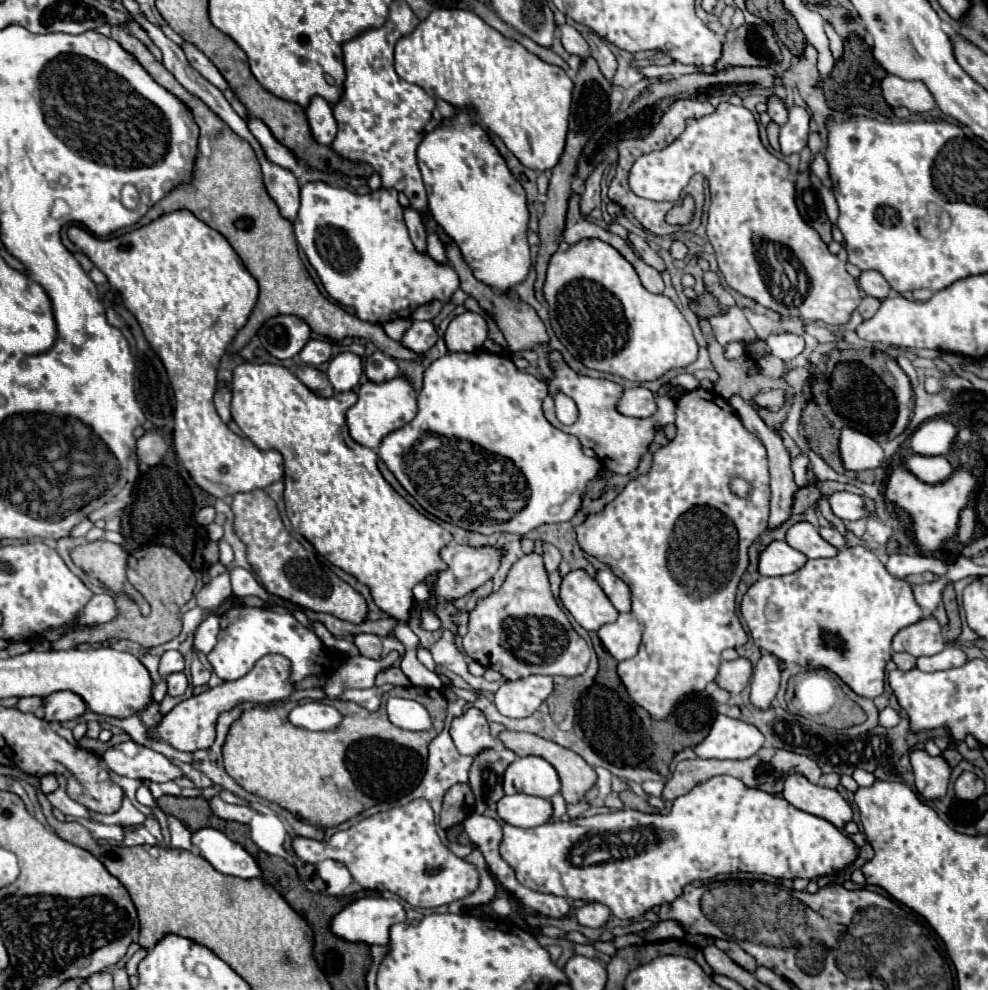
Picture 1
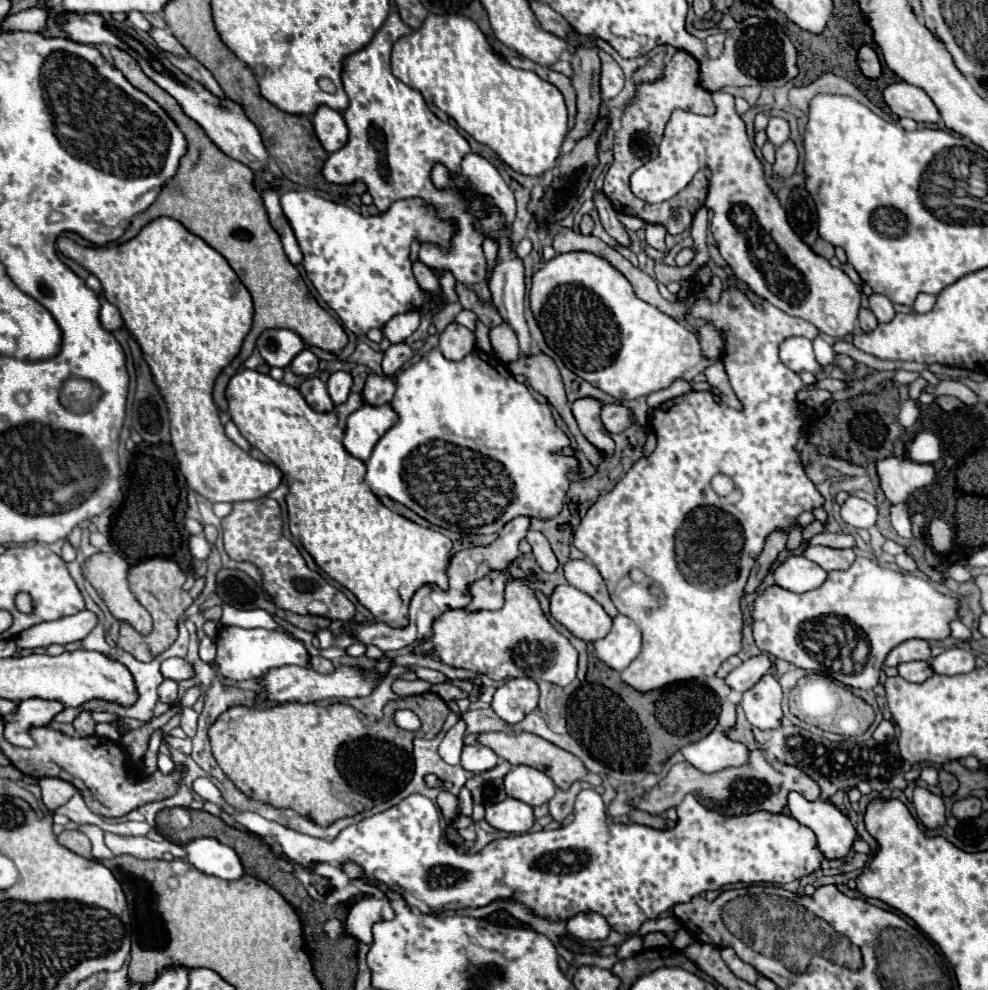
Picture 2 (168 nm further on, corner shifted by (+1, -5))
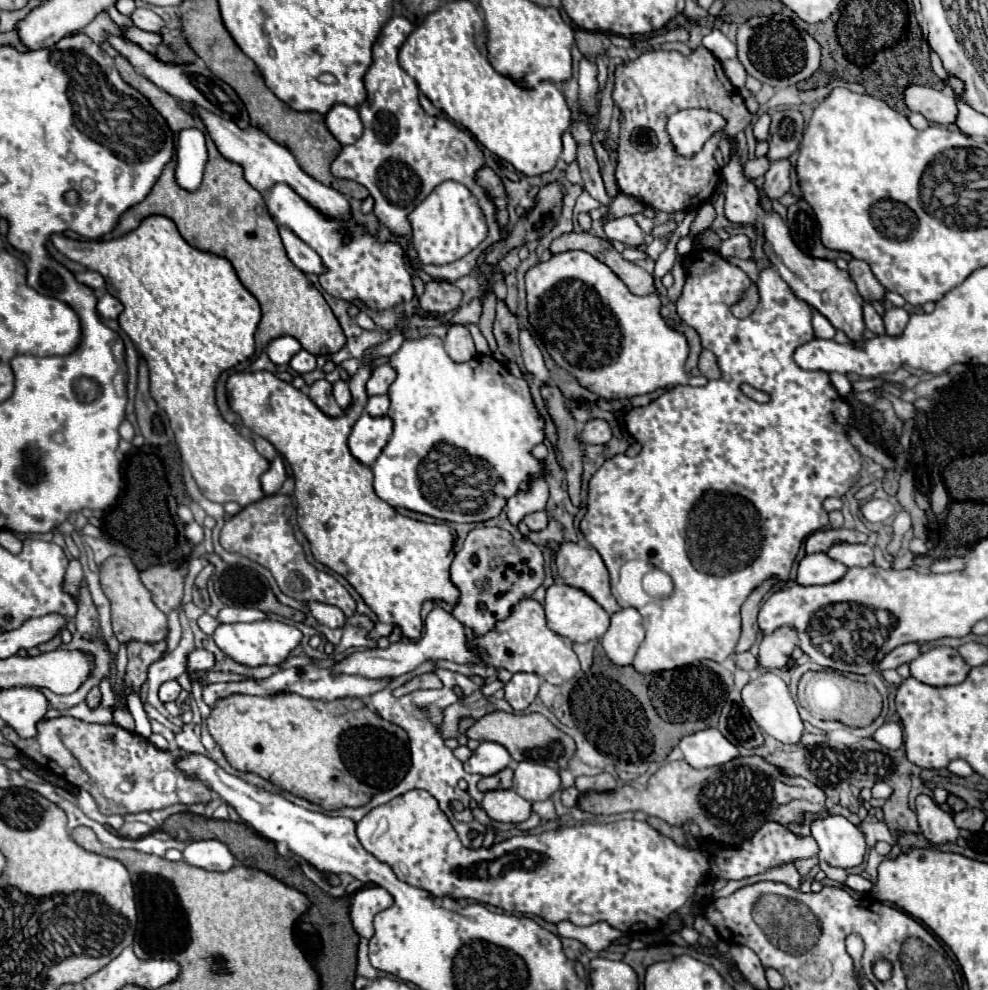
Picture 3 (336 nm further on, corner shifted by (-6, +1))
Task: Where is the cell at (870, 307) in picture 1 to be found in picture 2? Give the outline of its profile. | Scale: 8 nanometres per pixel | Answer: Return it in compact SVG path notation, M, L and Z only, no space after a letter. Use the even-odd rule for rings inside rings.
M862 308L862 310L860 310L858 320L860 320L860 328L862 328L864 332L872 332L872 330L878 326L876 316L874 316L870 310L866 310L866 308Z

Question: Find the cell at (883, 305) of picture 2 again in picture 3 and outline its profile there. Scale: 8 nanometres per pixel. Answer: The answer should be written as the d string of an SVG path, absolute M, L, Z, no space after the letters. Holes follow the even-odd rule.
M897 306L885 310L885 314L883 314L887 334L899 334L905 328L907 320L909 320L909 314L903 308L897 308Z

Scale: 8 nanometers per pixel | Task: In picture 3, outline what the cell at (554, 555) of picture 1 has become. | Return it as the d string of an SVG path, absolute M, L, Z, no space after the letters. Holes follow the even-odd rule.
M533 512L531 516L525 516L525 524L533 530L533 532L539 532L539 530L545 530L547 528L547 514L545 512Z

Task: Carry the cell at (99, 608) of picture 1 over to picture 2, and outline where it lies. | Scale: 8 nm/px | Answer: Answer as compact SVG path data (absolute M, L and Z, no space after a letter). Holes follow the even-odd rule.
M82 610L74 616L64 616L52 622L40 622L24 632L20 632L14 642L18 648L46 648L50 644L68 644L84 640L96 626L96 614Z

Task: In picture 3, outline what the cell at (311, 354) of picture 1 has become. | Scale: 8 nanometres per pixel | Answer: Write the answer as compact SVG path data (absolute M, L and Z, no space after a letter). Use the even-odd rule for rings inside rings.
M299 350L299 352L291 358L289 366L291 366L297 374L313 372L313 370L315 370L315 366L317 366L317 358L315 358L311 352L307 352L307 350Z

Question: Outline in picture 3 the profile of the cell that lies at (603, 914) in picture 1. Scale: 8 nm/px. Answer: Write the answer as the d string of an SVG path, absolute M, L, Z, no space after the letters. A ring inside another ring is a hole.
M559 922L557 930L565 938L575 938L575 940L583 942L593 952L605 950L615 938L621 936L621 932L615 930L613 926L609 926L607 922L595 922L591 926L575 926L571 922Z

